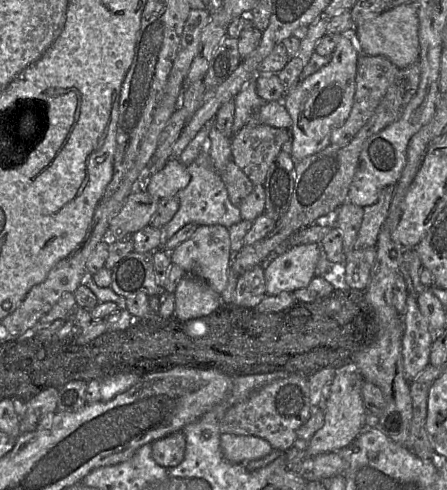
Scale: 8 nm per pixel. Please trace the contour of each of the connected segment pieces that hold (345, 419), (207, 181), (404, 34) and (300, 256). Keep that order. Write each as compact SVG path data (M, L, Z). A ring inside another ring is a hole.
M352 363L336 368L335 376L327 389L324 401L324 423L306 445L307 454L317 456L341 450L350 446L365 429L367 410L361 396L364 381L364 378L353 367Z
M208 145L207 151L202 151L196 160L187 166L187 171L191 176L190 182L176 195L179 200L179 209L174 217L161 228L162 246L182 227L189 223L197 225L222 225L229 228L242 220L239 207L231 203L221 175L216 171L208 154Z
M403 4L384 11L374 19L355 28L360 44L360 54L384 56L400 70L406 69L420 59L419 18L416 4Z
M317 243L290 246L274 254L265 263L266 294L277 295L307 287L317 276L317 264L321 255Z

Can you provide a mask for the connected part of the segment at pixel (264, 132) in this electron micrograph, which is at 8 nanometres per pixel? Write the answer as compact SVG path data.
M249 119L241 130L231 137L232 160L246 174L253 185L264 185L268 171L289 138L290 130L260 124Z

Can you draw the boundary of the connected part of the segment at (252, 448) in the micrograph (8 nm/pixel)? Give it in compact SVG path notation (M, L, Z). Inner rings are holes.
M221 434L220 447L227 461L241 464L263 458L273 450L263 439L234 434Z

